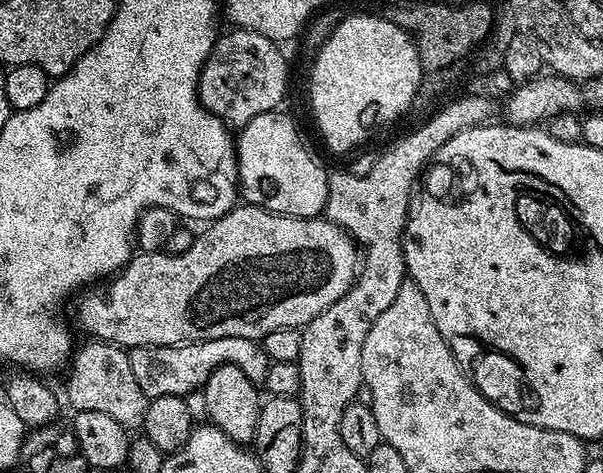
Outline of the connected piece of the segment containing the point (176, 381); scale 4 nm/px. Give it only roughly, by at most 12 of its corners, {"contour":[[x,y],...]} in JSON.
{"contour":[[256,339],[132,346],[141,392],[184,396],[221,364],[266,383],[269,359]]}

